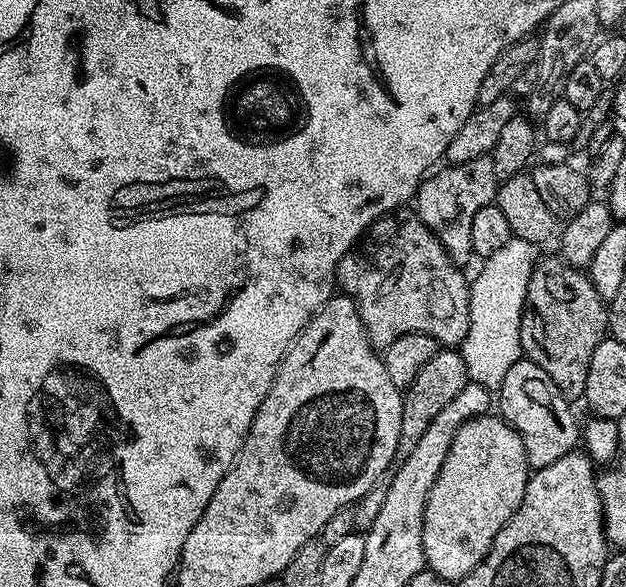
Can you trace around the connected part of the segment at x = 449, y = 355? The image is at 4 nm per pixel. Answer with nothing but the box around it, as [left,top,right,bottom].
[391,348,469,467]

